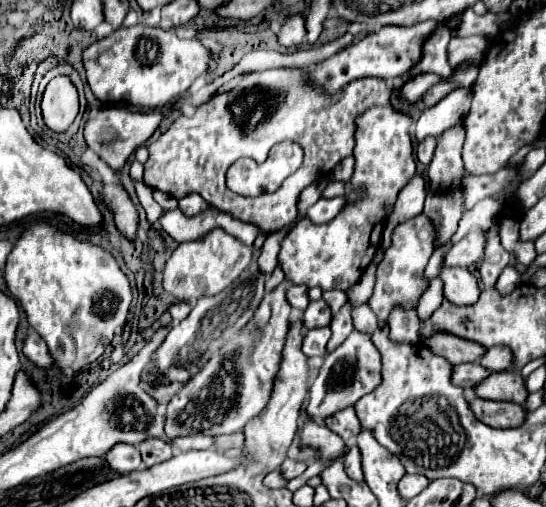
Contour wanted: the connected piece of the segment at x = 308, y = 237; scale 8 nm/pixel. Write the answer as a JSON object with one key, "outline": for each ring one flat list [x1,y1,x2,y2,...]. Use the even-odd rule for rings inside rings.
{"outline":[[370,107,364,115,358,117,356,125,356,147,354,147,354,159,356,159,356,171,352,175,352,185,354,187,366,187,366,195,358,203,346,203,342,211,326,225,314,225,312,221,300,221,286,237,282,243,282,255,280,261,284,265,286,279,296,283,296,285,306,285,306,287,316,287,320,285,324,291,326,289,340,289,348,291,366,271,366,267,372,263,382,231,386,225,386,219,396,203,398,191,408,183,408,179,416,173,414,157,412,157,412,139,410,139,410,117,394,111,392,107]]}

